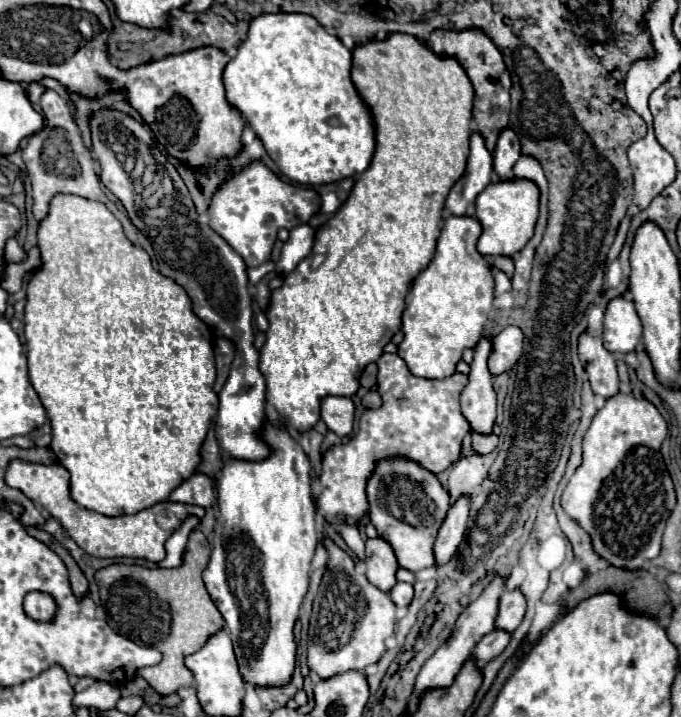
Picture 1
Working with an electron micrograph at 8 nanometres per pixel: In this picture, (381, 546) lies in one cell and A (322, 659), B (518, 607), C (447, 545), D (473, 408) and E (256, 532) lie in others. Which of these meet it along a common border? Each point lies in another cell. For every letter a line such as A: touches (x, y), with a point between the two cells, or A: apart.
A: touches (372, 583)
B: apart
C: apart
D: apart
E: apart

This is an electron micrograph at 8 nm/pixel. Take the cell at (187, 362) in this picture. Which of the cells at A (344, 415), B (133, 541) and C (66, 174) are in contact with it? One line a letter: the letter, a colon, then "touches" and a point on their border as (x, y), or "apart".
A: apart
B: touches (97, 511)
C: touches (98, 201)

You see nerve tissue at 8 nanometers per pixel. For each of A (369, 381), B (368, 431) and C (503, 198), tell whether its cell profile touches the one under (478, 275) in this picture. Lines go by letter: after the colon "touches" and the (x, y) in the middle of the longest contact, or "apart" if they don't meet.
A: apart
B: touches (419, 375)
C: touches (479, 237)

